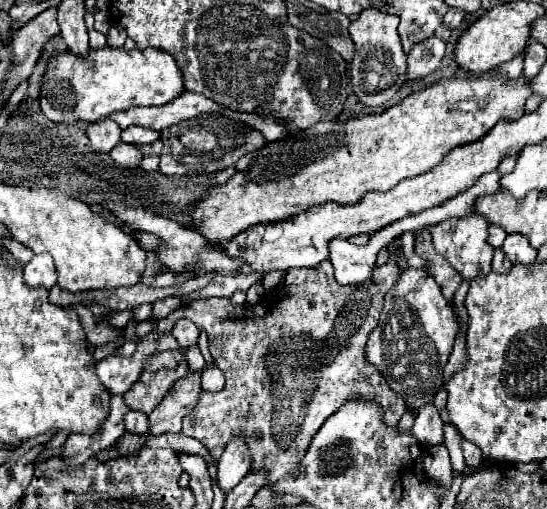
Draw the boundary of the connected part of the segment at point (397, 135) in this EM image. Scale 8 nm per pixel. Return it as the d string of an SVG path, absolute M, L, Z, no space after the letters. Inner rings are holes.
M488 72L470 80L440 80L382 114L348 122L318 122L308 132L258 150L244 172L236 172L226 184L210 188L192 206L188 228L200 230L210 244L220 244L256 222L290 220L326 202L356 204L366 192L386 192L404 178L432 170L448 150L460 142L480 140L500 120L520 118L530 94L526 76L504 78ZM426 100L434 100L434 106Z

